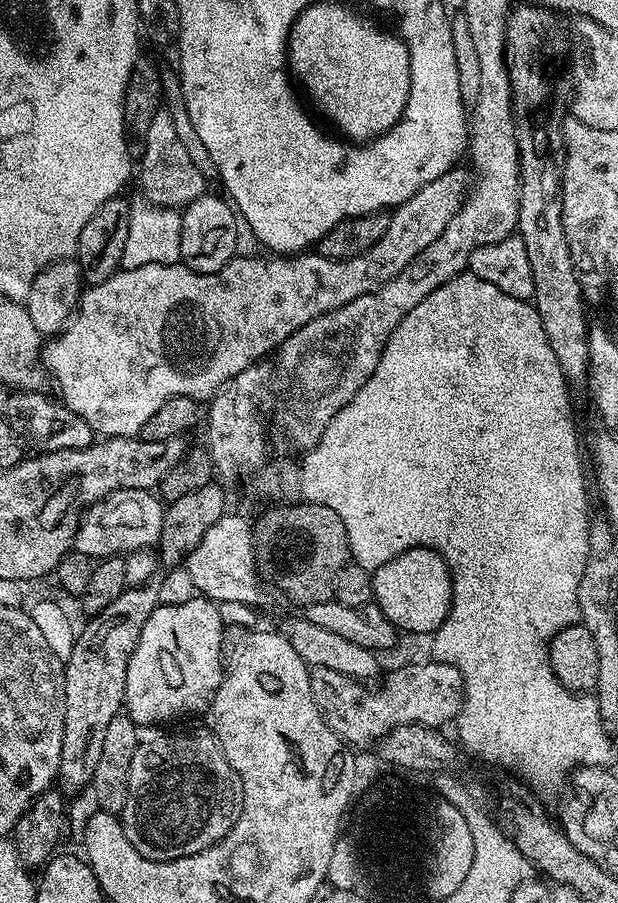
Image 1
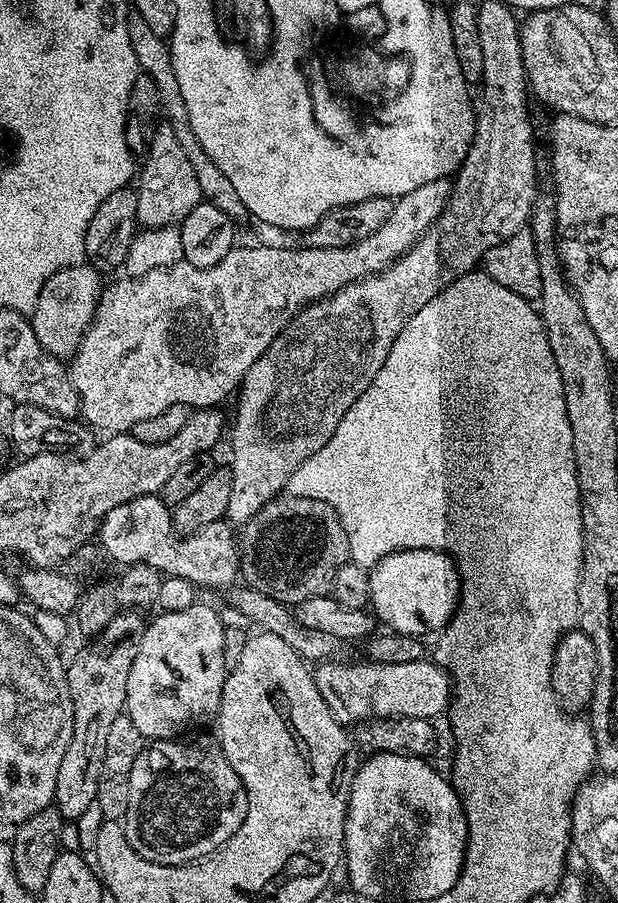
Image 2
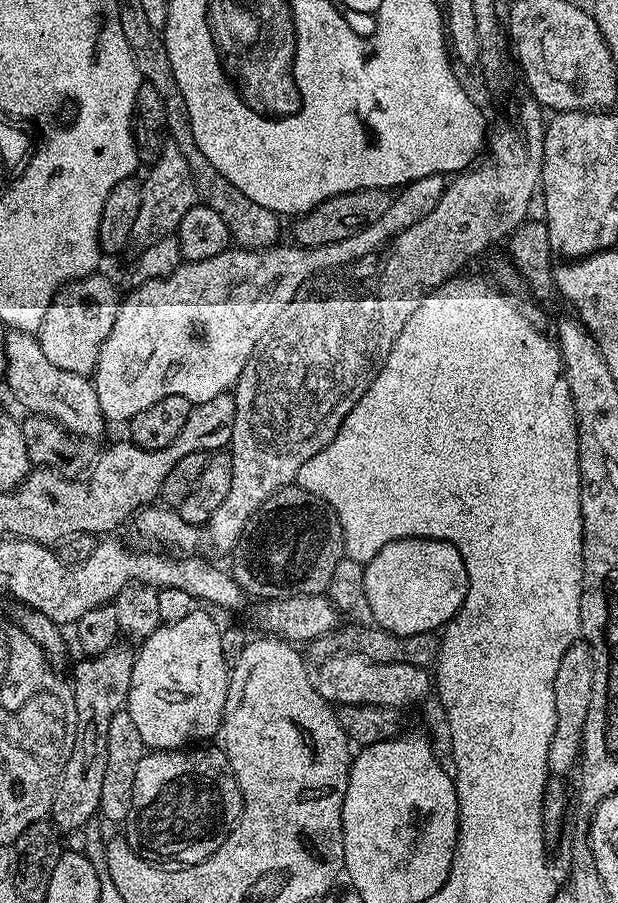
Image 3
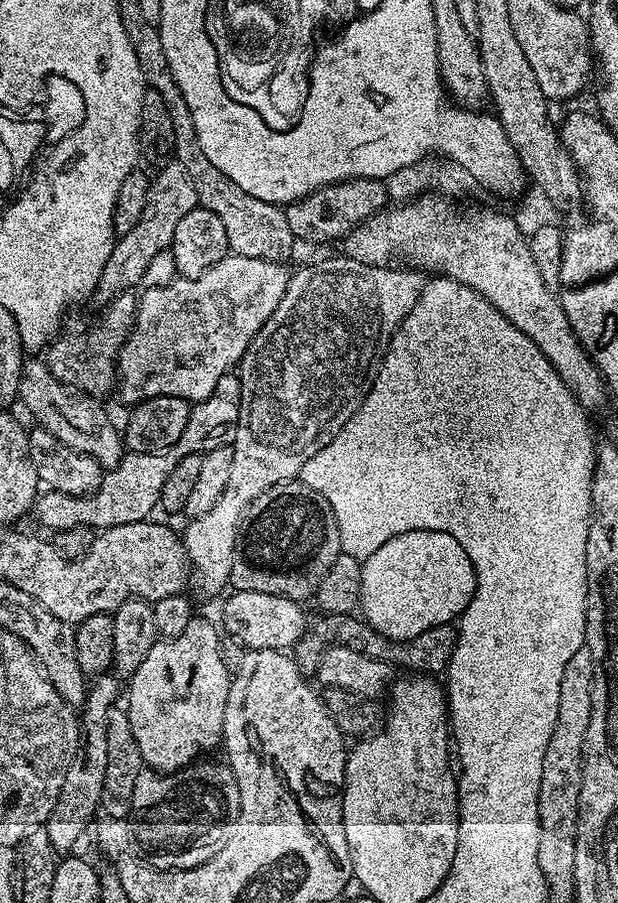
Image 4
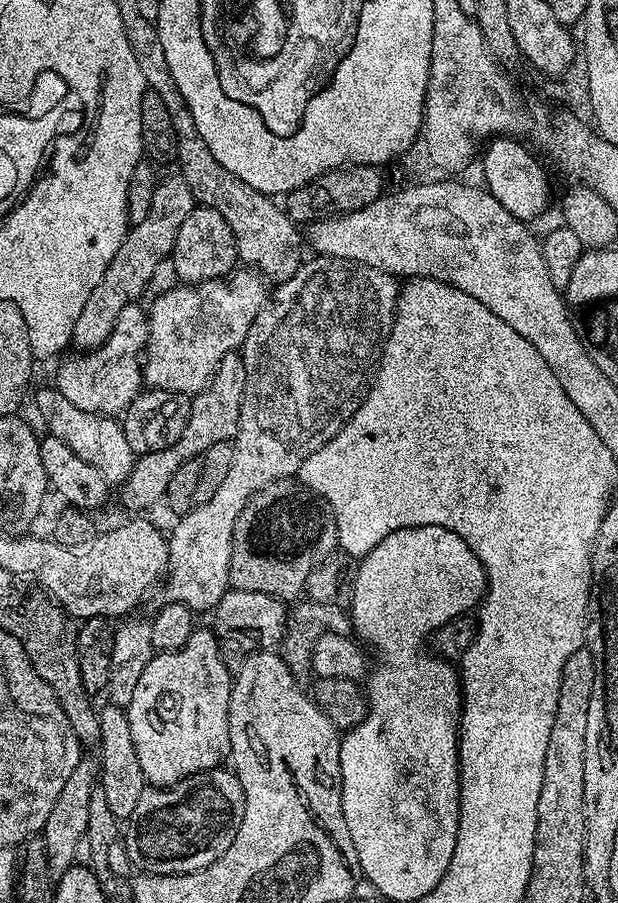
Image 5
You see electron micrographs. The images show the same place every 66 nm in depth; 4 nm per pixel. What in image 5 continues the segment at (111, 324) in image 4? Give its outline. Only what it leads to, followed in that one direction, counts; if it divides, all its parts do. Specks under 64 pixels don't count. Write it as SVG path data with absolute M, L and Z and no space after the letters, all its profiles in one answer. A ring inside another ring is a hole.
M139 303L127 304L114 322L110 338L101 348L85 351L80 356L59 361L54 386L61 394L74 402L78 410L93 412L99 416L115 417L129 408L135 396L142 391L142 357L148 344L148 314Z

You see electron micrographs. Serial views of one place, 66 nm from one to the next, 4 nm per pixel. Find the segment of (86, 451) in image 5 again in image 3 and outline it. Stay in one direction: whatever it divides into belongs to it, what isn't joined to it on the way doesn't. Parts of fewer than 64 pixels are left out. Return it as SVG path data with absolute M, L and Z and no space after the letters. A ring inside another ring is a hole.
M8 332L6 362L8 365L2 373L3 379L8 379L8 388L12 391L12 396L25 408L25 413L50 418L79 438L91 442L99 441L106 421L102 408L98 406L95 385L89 377L58 370L58 366L52 365L46 354L42 354L39 339L30 332Z

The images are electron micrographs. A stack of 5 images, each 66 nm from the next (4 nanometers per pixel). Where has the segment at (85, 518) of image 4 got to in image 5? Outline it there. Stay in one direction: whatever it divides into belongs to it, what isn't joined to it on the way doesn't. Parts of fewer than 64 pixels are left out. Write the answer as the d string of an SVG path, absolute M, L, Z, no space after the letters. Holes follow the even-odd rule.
M239 351L226 354L226 358L222 358L222 362L218 362L218 370L214 370L214 374L204 389L191 397L192 409L182 438L178 438L178 442L174 442L174 446L170 446L166 450L158 450L145 456L136 457L136 465L133 466L132 472L124 479L124 483L119 489L125 506L133 508L133 513L140 514L144 512L143 508L148 508L151 504L158 502L161 503L174 470L178 470L178 466L182 466L182 462L203 457L204 452L210 450L210 446L231 441L238 430L245 390L246 366L243 355Z

